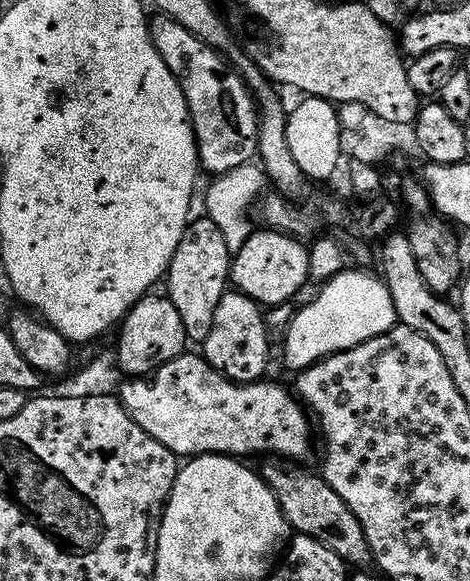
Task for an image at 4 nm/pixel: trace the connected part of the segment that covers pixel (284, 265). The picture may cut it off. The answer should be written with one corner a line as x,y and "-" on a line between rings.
273,229
251,230
250,235
230,261
229,282
259,305
273,305
293,300
294,294
307,285
309,273
309,250
301,238

